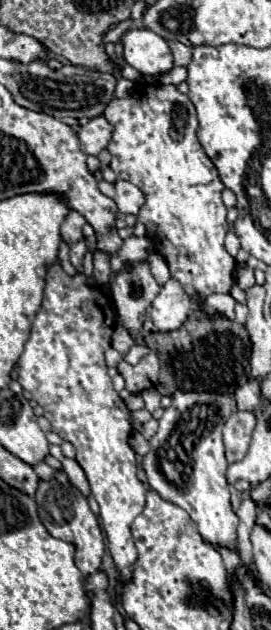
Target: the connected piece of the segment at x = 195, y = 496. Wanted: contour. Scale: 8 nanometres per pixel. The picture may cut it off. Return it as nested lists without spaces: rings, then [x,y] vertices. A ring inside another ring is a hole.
[[[177,388],[177,392],[173,394],[173,404],[165,410],[165,414],[159,420],[157,434],[149,440],[151,452],[147,456],[143,456],[143,470],[149,478],[149,486],[153,490],[157,490],[161,498],[165,498],[165,500],[169,500],[189,512],[189,516],[197,522],[199,534],[203,536],[205,542],[237,548],[239,520],[237,520],[237,516],[231,508],[231,502],[229,502],[229,486],[225,482],[227,460],[223,454],[223,438],[221,438],[223,424],[231,416],[231,406],[233,406],[233,400],[229,394],[195,392],[195,390],[185,392],[185,390]],[[181,420],[195,422],[195,434],[199,434],[199,442],[193,444],[193,450],[191,450],[191,460],[193,460],[191,474],[189,474],[187,482],[183,482],[183,486],[177,486],[171,480],[167,480],[165,474],[161,472],[159,460],[157,460],[157,450],[169,440],[169,436],[175,432],[175,428]]]

